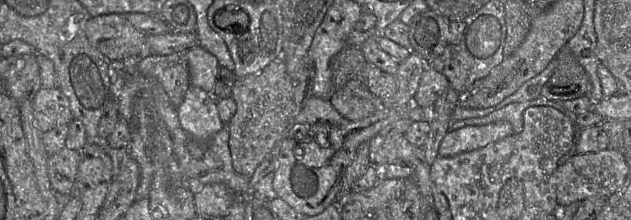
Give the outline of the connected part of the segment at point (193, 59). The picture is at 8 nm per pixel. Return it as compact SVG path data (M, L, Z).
M199 44L186 51L190 84L212 93L220 65L217 58Z

